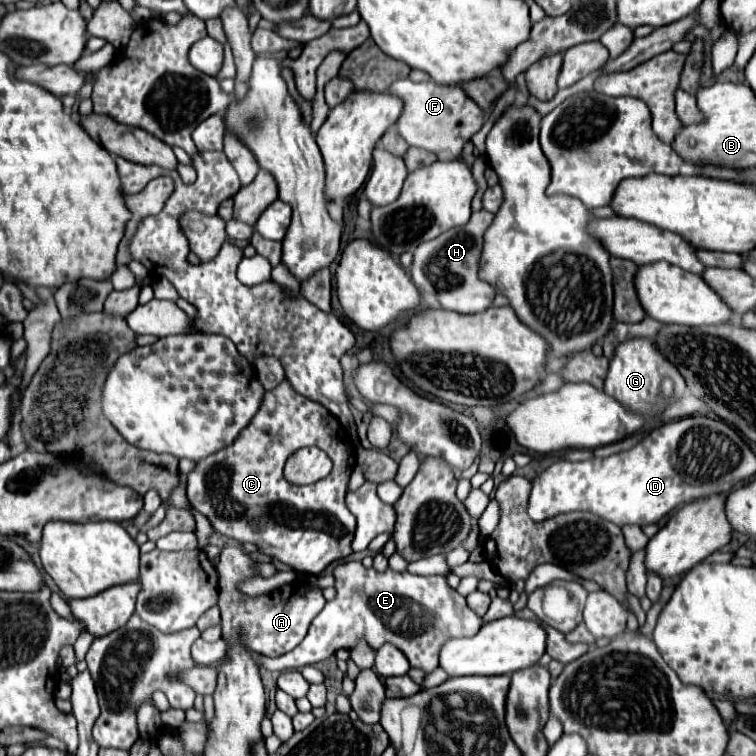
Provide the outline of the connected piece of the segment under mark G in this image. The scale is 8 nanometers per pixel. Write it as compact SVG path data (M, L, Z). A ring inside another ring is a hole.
M630 337L614 349L614 355L612 355L610 367L608 367L608 375L604 381L604 391L608 395L614 395L620 403L624 403L626 407L632 407L634 411L650 413L650 411L654 411L654 407L658 407L658 383L666 375L670 375L674 379L674 385L678 387L678 391L686 389L686 381L680 375L678 367L662 355L662 351L656 347L654 339Z

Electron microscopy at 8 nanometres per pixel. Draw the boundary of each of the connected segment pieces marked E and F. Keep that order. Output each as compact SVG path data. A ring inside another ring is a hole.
M360 561L340 563L334 569L336 579L336 597L328 601L320 615L312 621L308 635L304 641L290 653L268 659L264 655L254 653L254 661L260 667L270 671L284 669L300 669L304 665L318 663L322 659L332 657L338 649L352 649L360 641L366 641L374 651L382 647L386 641L394 643L410 661L412 667L420 667L430 673L438 667L438 651L446 639L452 637L470 637L476 635L482 627L482 617L476 615L466 599L448 585L442 575L414 575L410 571L376 571L366 569ZM412 601L418 603L426 611L426 619L418 627L418 635L412 637Z
M410 79L394 81L388 91L390 95L402 99L404 109L394 123L396 133L410 145L426 149L442 159L458 159L466 141L484 125L484 111L458 87L458 85L438 85L434 81L414 83Z

